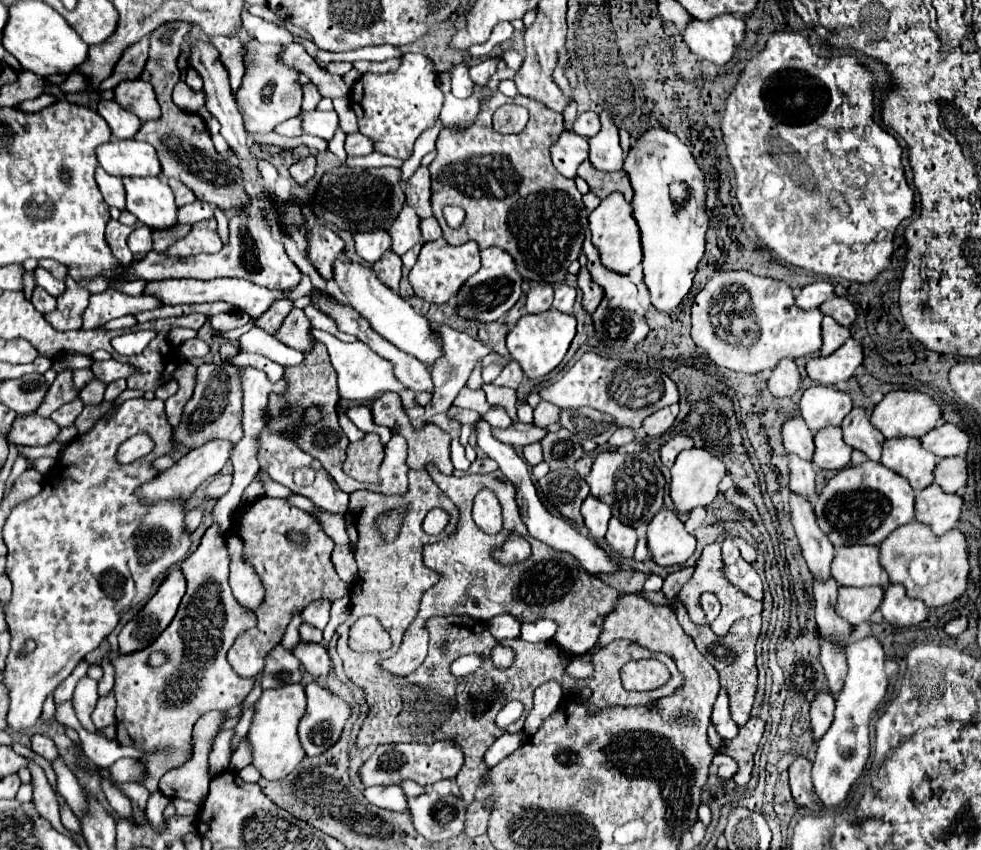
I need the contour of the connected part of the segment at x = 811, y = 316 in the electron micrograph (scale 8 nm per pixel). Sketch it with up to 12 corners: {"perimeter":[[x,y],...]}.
{"perimeter":[[719,272],[691,336],[757,374],[821,348],[819,308],[781,280]]}

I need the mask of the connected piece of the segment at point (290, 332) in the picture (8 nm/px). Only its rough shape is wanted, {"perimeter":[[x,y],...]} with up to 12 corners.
{"perimeter":[[295,308],[277,340],[307,352],[315,344],[309,318]]}

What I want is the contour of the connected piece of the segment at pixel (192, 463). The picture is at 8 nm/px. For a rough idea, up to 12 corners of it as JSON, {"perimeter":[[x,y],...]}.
{"perimeter":[[211,440],[139,488],[143,500],[191,496],[235,444]]}

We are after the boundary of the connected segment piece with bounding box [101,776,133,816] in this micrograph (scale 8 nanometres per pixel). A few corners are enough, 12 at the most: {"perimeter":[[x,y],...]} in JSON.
{"perimeter":[[101,778],[107,802],[117,814],[131,816],[129,798],[113,786],[109,778]]}

